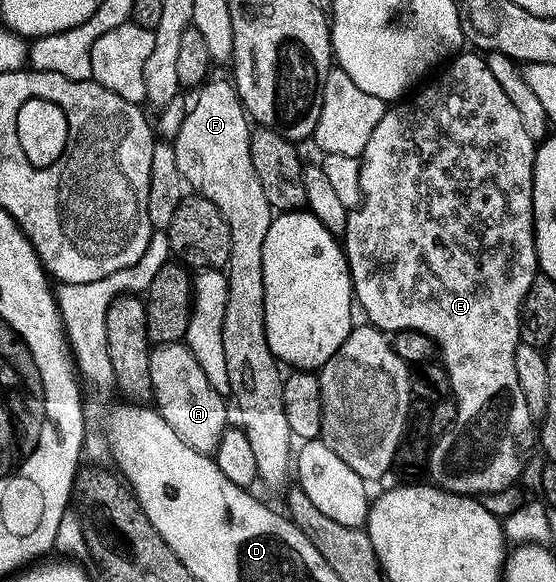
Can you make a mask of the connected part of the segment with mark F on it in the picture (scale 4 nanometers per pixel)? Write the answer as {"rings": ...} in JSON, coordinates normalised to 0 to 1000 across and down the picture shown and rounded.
{"rings":[[[394,136],[388,143],[372,139],[356,151],[358,165],[351,179],[336,191],[336,199],[322,211],[322,227],[311,234],[318,290],[326,290],[329,313],[345,330],[367,335],[394,364],[415,395],[415,440],[405,466],[412,517],[405,517],[405,629],[412,634],[414,684],[423,686],[430,698],[433,735],[448,751],[448,765],[455,765],[455,778],[462,778],[462,813],[466,830],[480,837],[507,838],[527,816],[527,749],[523,732],[513,716],[509,694],[511,639],[495,608],[484,600],[484,586],[477,579],[477,483],[469,455],[469,428],[477,421],[477,400],[491,375],[491,357],[477,345],[477,330],[469,325],[469,311],[462,311],[462,297],[455,297],[455,270],[451,268],[451,227],[444,218],[448,199],[430,172],[430,158],[414,141]]]}

